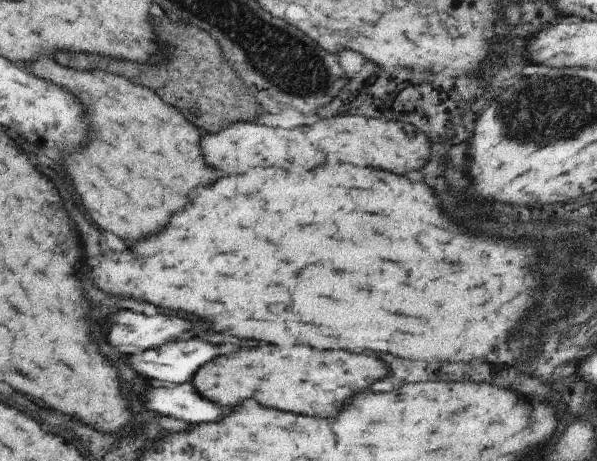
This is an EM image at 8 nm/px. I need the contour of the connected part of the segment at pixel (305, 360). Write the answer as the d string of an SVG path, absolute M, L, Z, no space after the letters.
M263 344L211 360L211 364L195 372L191 384L203 398L219 406L231 408L245 398L255 398L259 406L265 408L303 412L303 416L307 416L307 412L311 412L311 416L335 416L345 408L349 396L367 392L375 380L387 376L387 370L387 364L383 364L379 356L367 356L367 352L341 352L335 348L325 348L321 352L305 344L290 348Z

